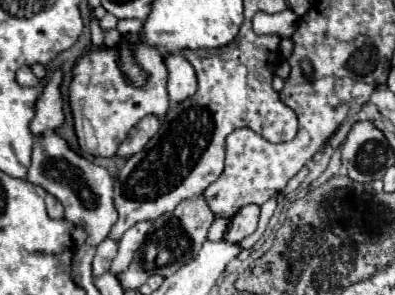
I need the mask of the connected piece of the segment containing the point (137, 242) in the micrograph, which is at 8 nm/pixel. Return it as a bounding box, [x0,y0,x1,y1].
[110,221,152,273]

